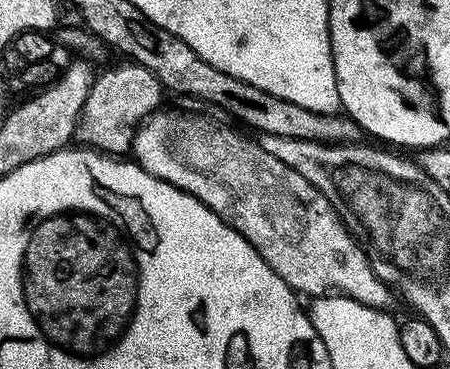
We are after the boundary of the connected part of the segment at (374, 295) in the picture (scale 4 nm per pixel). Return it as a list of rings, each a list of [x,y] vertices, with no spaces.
[[[159,108],[142,119],[134,133],[132,158],[140,168],[144,168],[144,172],[200,200],[200,204],[207,206],[216,216],[220,216],[220,220],[240,232],[240,236],[244,236],[244,240],[248,240],[248,244],[260,252],[268,268],[272,268],[272,272],[276,272],[276,276],[285,280],[290,289],[299,295],[310,294],[311,299],[316,299],[340,294],[343,299],[377,310],[386,310],[396,302],[394,291],[378,279],[376,272],[372,272],[365,252],[350,235],[350,230],[342,223],[332,203],[315,186],[308,184],[300,172],[288,168],[288,164],[280,164],[272,152],[264,152],[261,141],[247,136],[233,125],[221,126],[202,114],[185,114],[182,110],[166,109]]]

